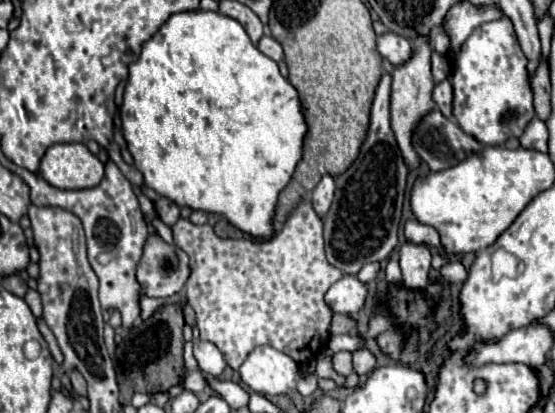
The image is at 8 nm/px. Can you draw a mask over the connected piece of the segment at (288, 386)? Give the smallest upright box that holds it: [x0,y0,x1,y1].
[239,345,301,395]

